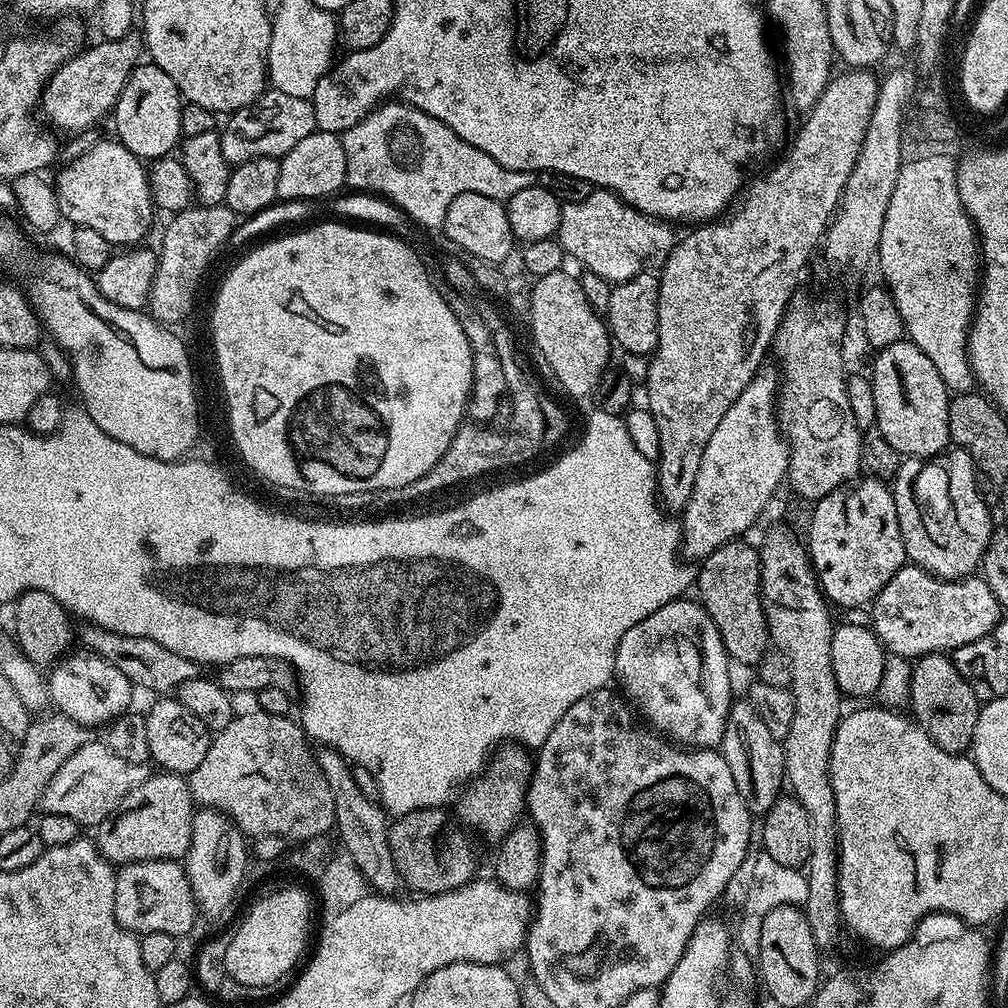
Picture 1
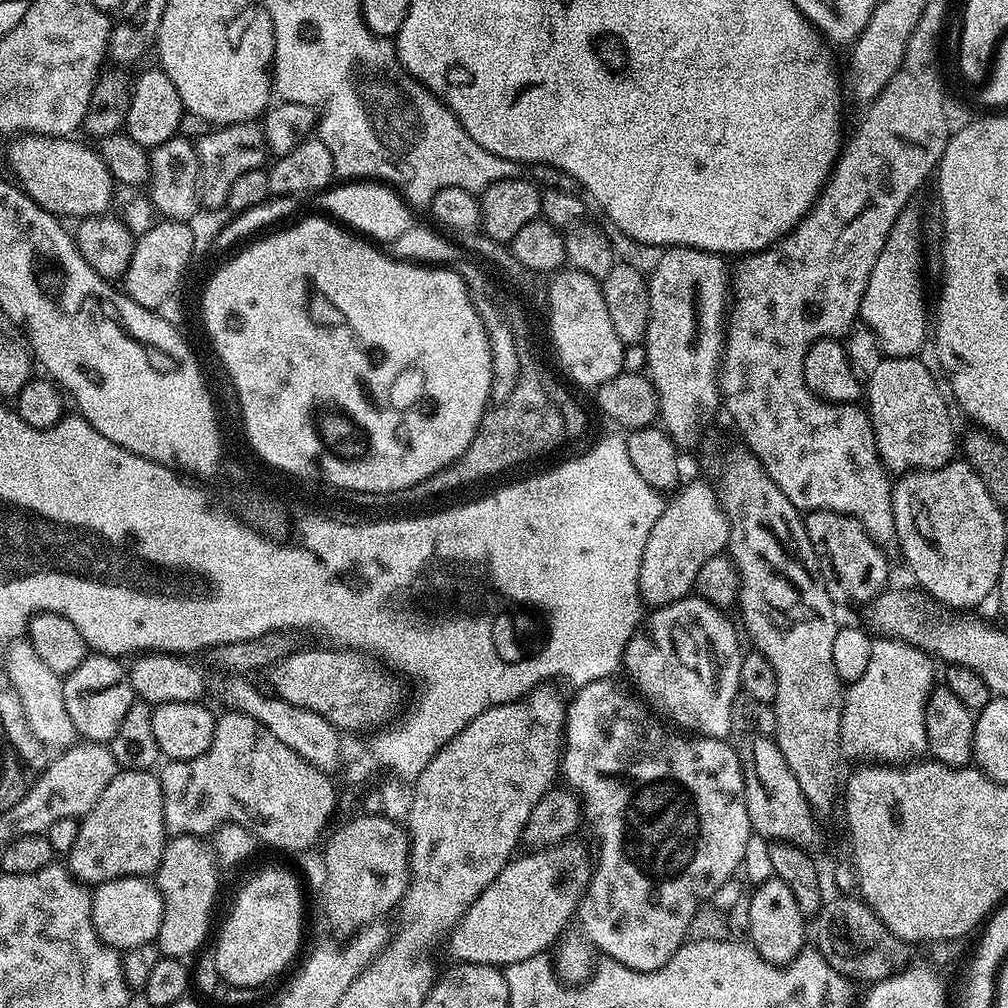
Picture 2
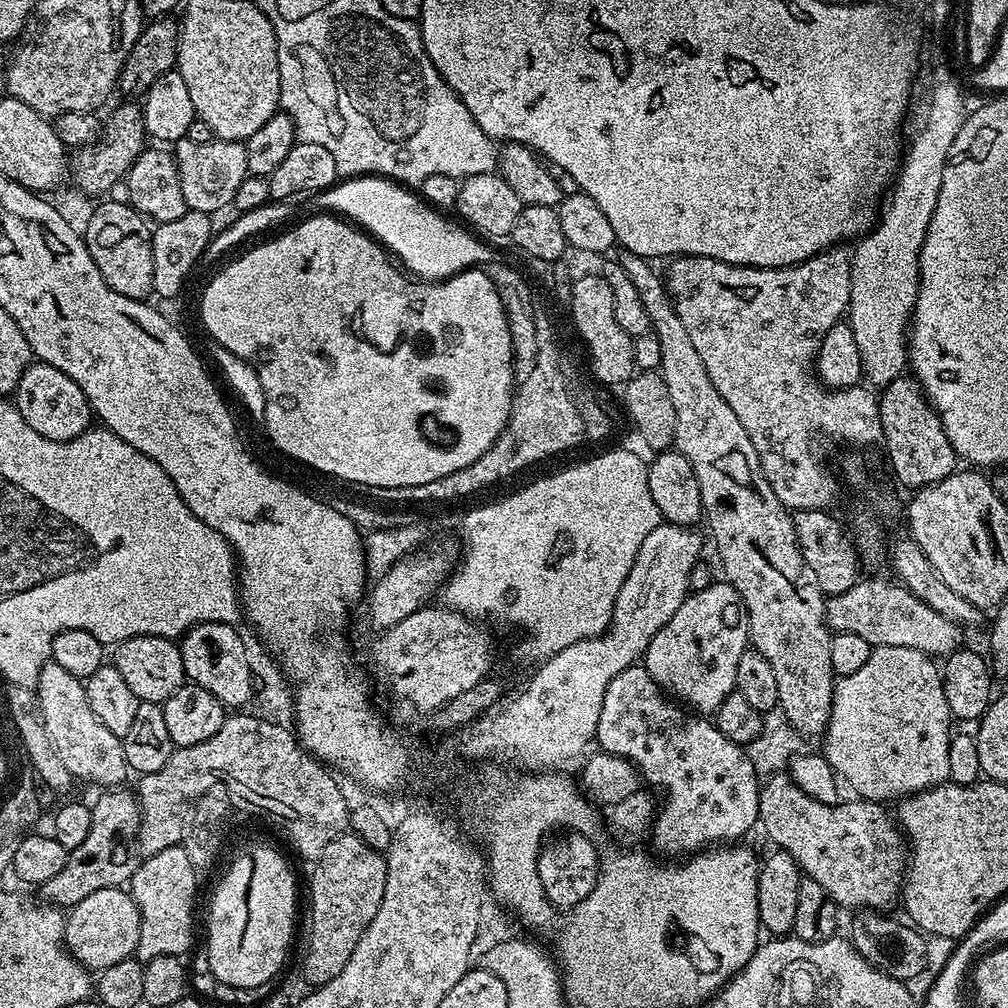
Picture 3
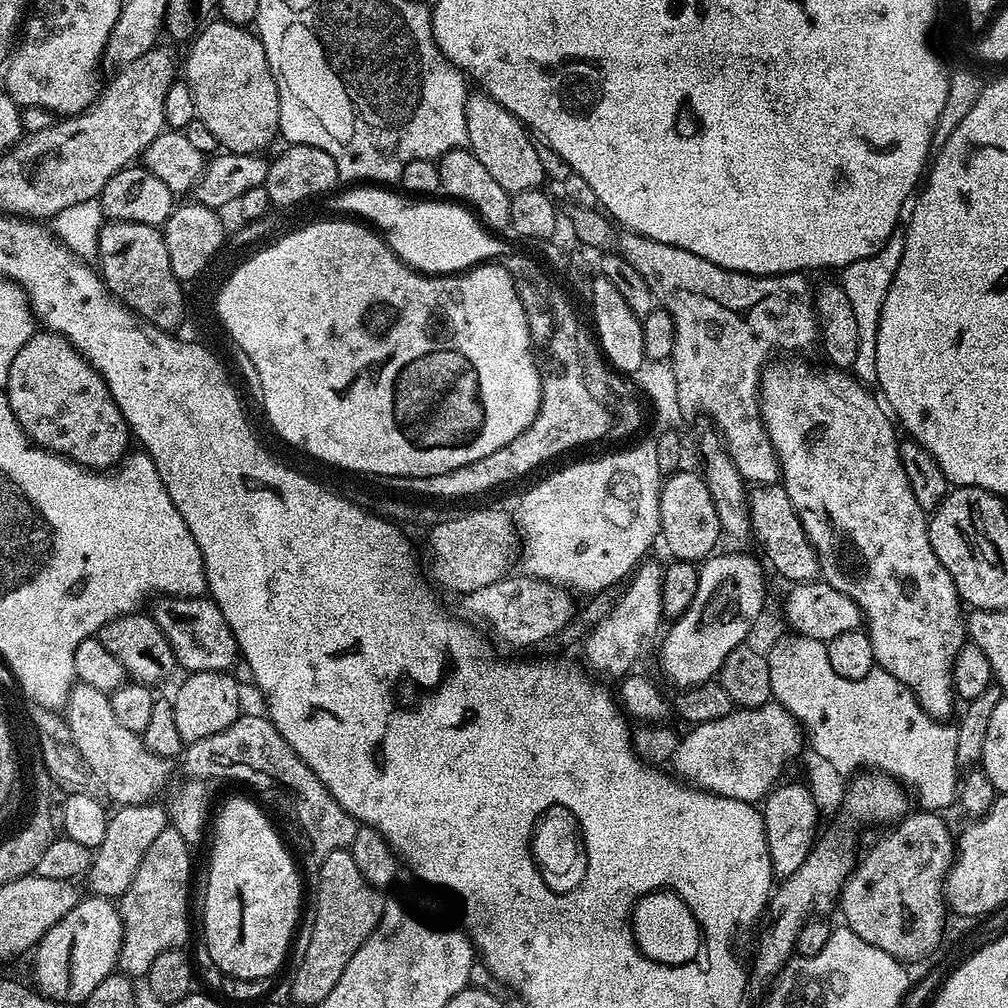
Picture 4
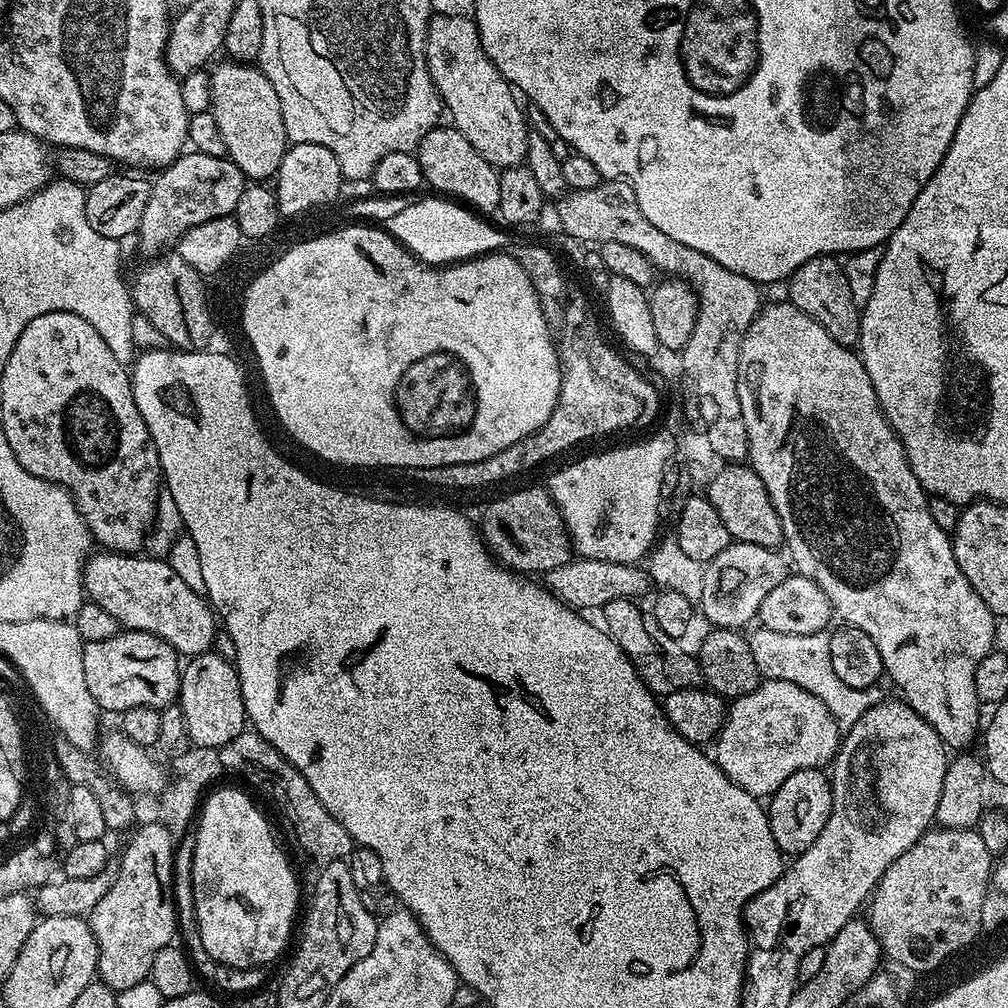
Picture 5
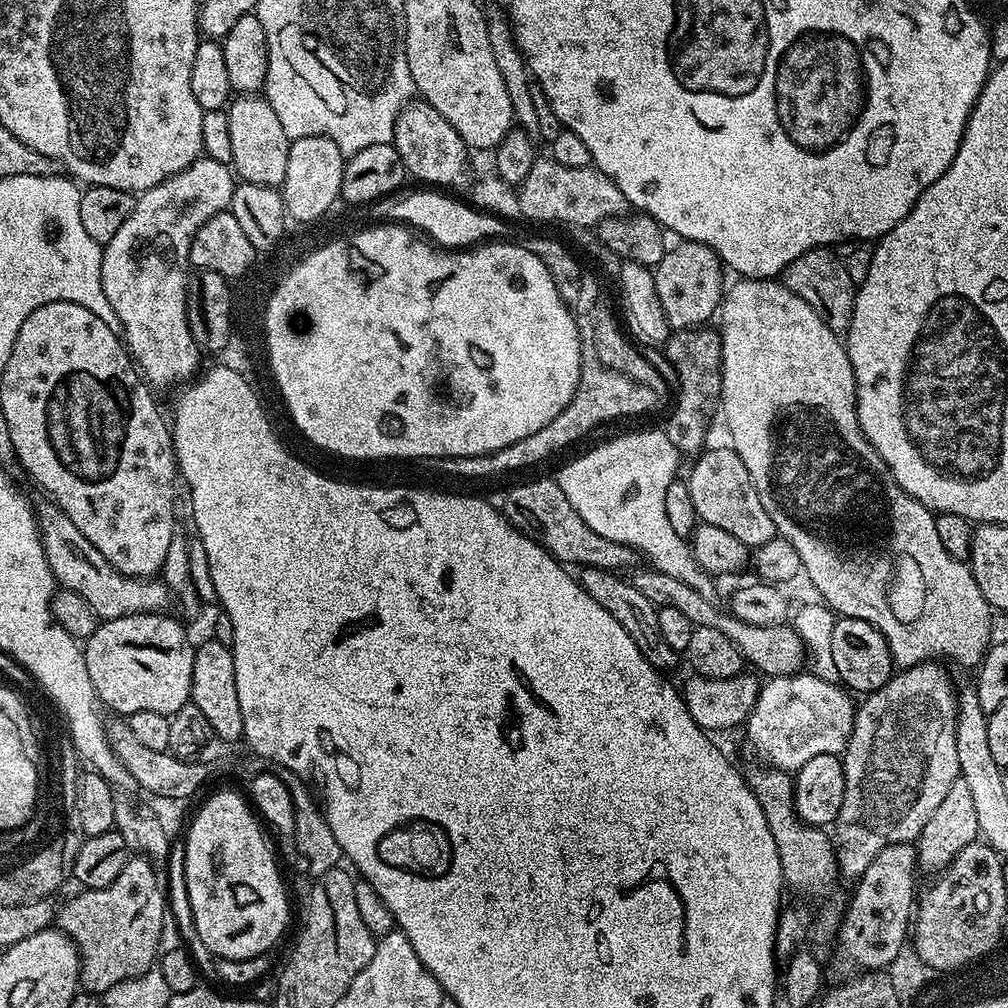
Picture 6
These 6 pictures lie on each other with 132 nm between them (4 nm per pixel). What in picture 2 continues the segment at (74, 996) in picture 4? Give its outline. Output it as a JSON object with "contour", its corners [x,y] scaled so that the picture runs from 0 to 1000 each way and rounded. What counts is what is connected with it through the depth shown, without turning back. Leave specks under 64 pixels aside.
{"contour":[[[126,869],[94,878],[91,888],[93,923],[100,935],[116,942],[126,942],[154,934],[161,919],[163,892],[150,872],[142,869]]]}

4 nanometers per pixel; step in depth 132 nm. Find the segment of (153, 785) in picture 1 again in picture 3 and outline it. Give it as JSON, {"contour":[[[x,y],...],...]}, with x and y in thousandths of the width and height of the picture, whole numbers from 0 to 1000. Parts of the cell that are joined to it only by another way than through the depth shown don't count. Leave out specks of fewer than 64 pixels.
{"contour":[[[122,781],[100,785],[95,798],[90,799],[89,827],[81,839],[70,842],[65,859],[42,878],[42,889],[53,899],[70,899],[81,891],[93,887],[93,883],[105,883],[126,878],[135,865],[137,838],[135,828],[139,818],[139,799],[136,791],[122,786]]]}

